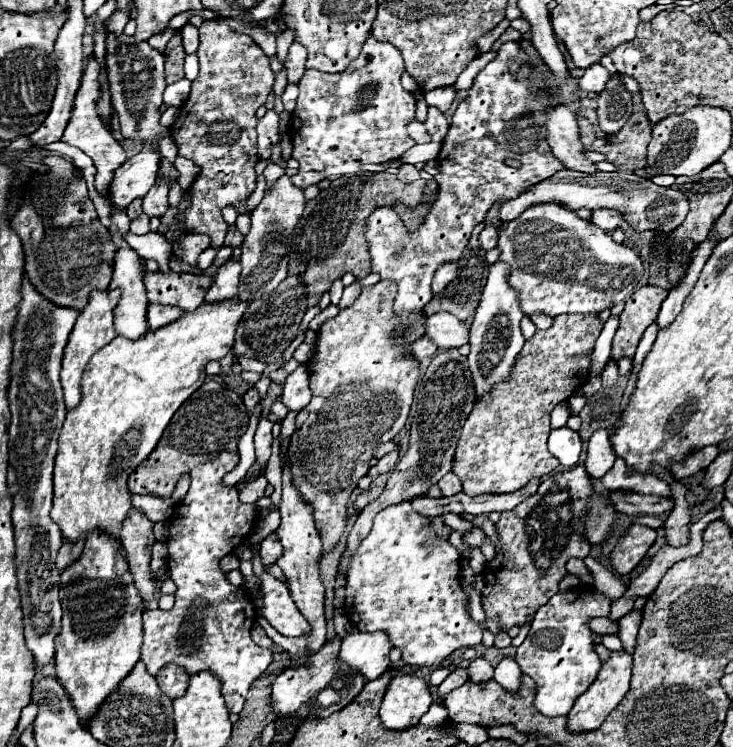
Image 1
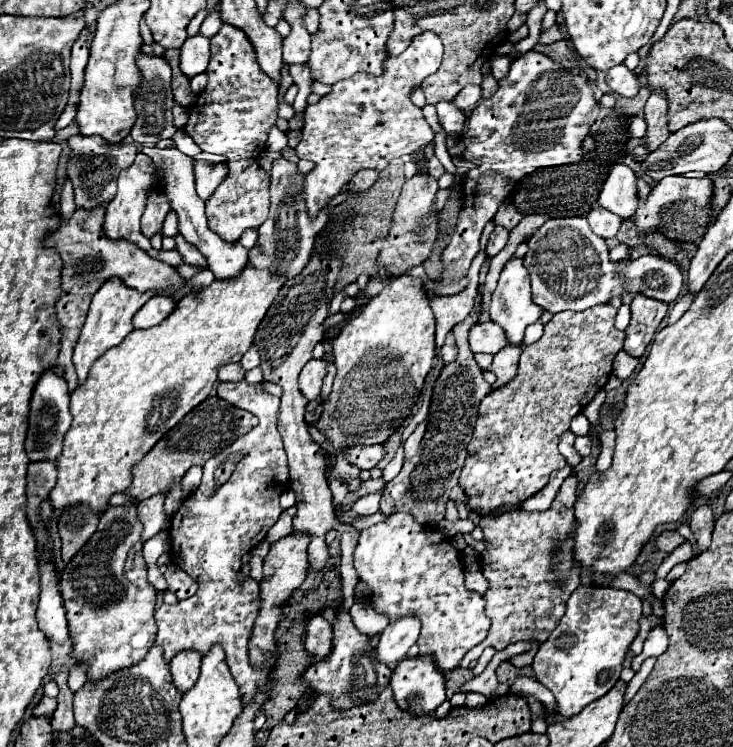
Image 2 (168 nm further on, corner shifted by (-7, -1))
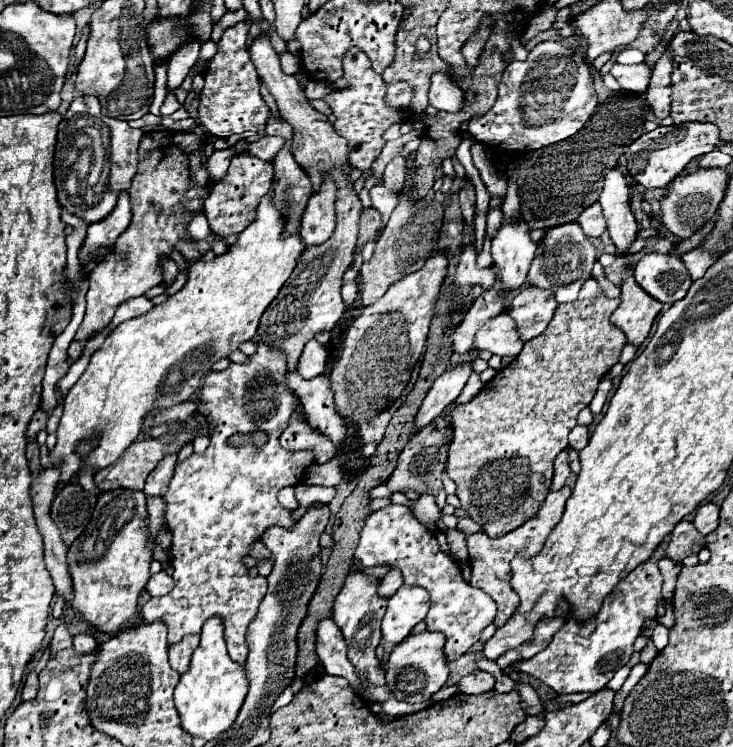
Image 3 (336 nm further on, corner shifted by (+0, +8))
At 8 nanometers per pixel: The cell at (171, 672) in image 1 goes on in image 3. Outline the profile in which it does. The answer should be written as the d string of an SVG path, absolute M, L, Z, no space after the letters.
M199 634L185 636L177 644L171 644L171 648L169 648L169 662L171 662L171 666L179 674L187 672L189 662L191 662L191 656L193 656L193 652L195 652L197 646L199 646Z

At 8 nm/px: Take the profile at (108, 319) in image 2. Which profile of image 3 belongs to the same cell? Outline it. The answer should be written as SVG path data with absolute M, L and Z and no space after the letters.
M157 130L157 132L147 132L143 134L141 146L139 146L139 170L133 178L131 190L129 190L129 198L131 198L131 224L129 228L119 236L117 244L113 246L113 250L109 252L109 256L105 256L97 268L93 270L93 274L89 274L89 292L87 292L87 312L85 318L69 346L69 360L75 362L87 340L101 332L113 318L117 306L133 296L143 296L149 288L157 286L163 282L163 272L159 262L167 256L171 256L173 250L181 252L181 256L187 262L197 262L201 258L201 254L197 252L197 248L193 246L195 240L189 236L189 232L185 232L185 212L203 212L203 198L209 194L211 188L211 180L209 180L209 172L203 164L203 158L209 158L215 152L213 142L207 134L197 134L197 132L179 132L179 130Z

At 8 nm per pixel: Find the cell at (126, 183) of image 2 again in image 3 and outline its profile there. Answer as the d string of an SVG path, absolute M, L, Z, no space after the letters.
M121 192L115 210L101 222L95 222L87 230L87 238L79 250L79 262L89 264L89 256L93 252L99 252L101 248L113 248L117 242L117 236L127 229L131 223L132 212L129 206L129 194Z

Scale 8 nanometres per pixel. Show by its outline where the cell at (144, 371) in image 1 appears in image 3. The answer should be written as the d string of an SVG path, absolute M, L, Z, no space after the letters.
M273 188L267 196L261 198L255 220L237 236L237 242L229 246L225 256L215 256L209 262L193 262L189 266L187 284L175 296L169 296L163 304L153 306L147 314L119 324L107 336L103 346L91 356L87 370L71 388L63 404L63 416L57 428L57 446L53 452L49 452L55 466L59 466L63 456L75 452L81 440L87 440L93 434L99 434L99 446L83 460L83 466L95 466L99 470L111 466L129 448L129 444L133 444L141 430L143 418L151 410L171 408L189 400L199 388L203 376L209 372L211 364L227 358L239 348L241 342L253 340L261 314L275 300L277 292L291 276L301 252L305 250L299 232L285 236L285 218L273 206L271 194Z

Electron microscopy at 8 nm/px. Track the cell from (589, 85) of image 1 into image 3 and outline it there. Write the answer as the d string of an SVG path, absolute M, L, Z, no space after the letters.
M645 62L633 64L633 66L615 64L611 68L611 74L617 78L617 82L621 84L621 88L625 88L629 92L645 92L645 88L649 88L651 72L653 70Z

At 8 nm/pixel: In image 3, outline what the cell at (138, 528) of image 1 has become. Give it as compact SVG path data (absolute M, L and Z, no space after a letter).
M177 454L165 456L165 460L161 460L161 464L157 464L157 468L149 474L143 492L147 496L161 496L161 492L167 490L169 480L173 478L175 466L177 466Z

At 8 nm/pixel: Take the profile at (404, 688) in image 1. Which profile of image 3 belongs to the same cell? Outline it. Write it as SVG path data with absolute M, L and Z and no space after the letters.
M419 632L409 634L401 644L397 644L387 660L385 678L387 688L393 692L397 700L403 702L427 702L437 690L441 690L449 676L449 666L443 654L445 636L441 632Z

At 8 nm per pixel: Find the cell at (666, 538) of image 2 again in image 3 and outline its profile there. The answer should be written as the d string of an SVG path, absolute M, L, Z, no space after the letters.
M679 522L673 530L673 538L667 546L667 556L675 562L683 562L683 558L691 554L699 554L705 548L705 536L697 532L693 522Z

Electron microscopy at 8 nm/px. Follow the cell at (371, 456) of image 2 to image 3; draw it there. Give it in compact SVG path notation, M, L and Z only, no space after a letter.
M293 372L285 375L285 384L301 398L309 424L321 430L337 448L341 448L341 444L349 438L351 426L335 410L329 376L305 380L299 372Z

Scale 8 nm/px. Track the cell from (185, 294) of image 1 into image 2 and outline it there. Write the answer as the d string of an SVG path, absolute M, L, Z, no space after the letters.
M76 209L68 219L60 219L60 227L52 231L46 239L44 245L52 247L60 253L62 257L62 277L60 277L60 287L62 295L56 301L56 315L62 331L60 339L60 351L56 365L64 369L64 379L68 381L70 393L78 387L78 377L72 365L72 351L76 345L76 339L80 335L80 329L84 325L90 299L92 295L110 279L110 277L120 277L124 283L130 283L132 287L138 287L138 291L152 291L156 295L168 293L170 297L176 297L178 291L186 287L186 279L178 275L178 271L158 259L152 259L148 253L144 253L140 247L126 239L110 239L104 233L104 209Z

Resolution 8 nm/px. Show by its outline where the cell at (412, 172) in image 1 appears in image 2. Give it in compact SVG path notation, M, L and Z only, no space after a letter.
M416 173L414 177L406 179L406 183L402 185L400 199L398 199L394 219L392 219L392 227L390 227L388 239L384 241L382 251L380 251L380 261L378 261L380 271L366 285L368 295L374 297L384 287L384 277L388 277L388 275L398 277L408 267L422 265L428 259L432 245L438 237L438 217L436 217L436 213L432 213L432 201L434 201L436 191L438 191L438 183L428 173Z

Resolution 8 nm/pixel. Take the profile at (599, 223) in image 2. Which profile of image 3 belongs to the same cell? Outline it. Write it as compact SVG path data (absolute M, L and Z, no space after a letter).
M593 204L587 210L581 212L581 216L577 218L577 224L581 224L585 236L589 238L599 238L605 232L605 218L603 218L603 210L601 204Z

